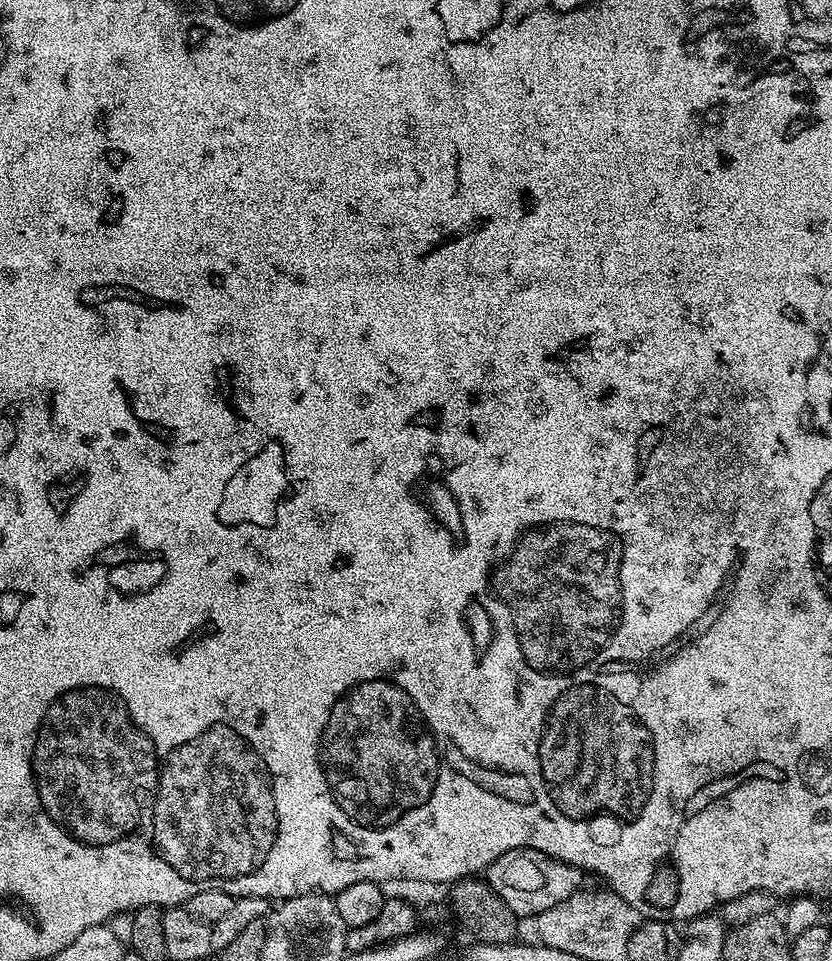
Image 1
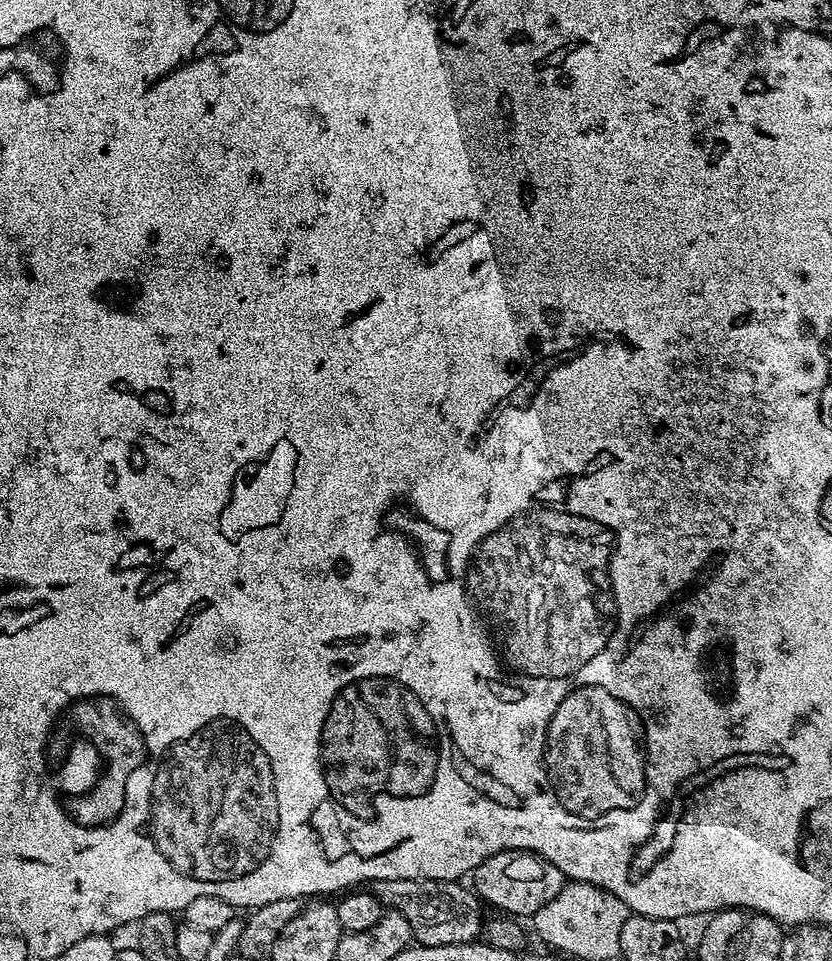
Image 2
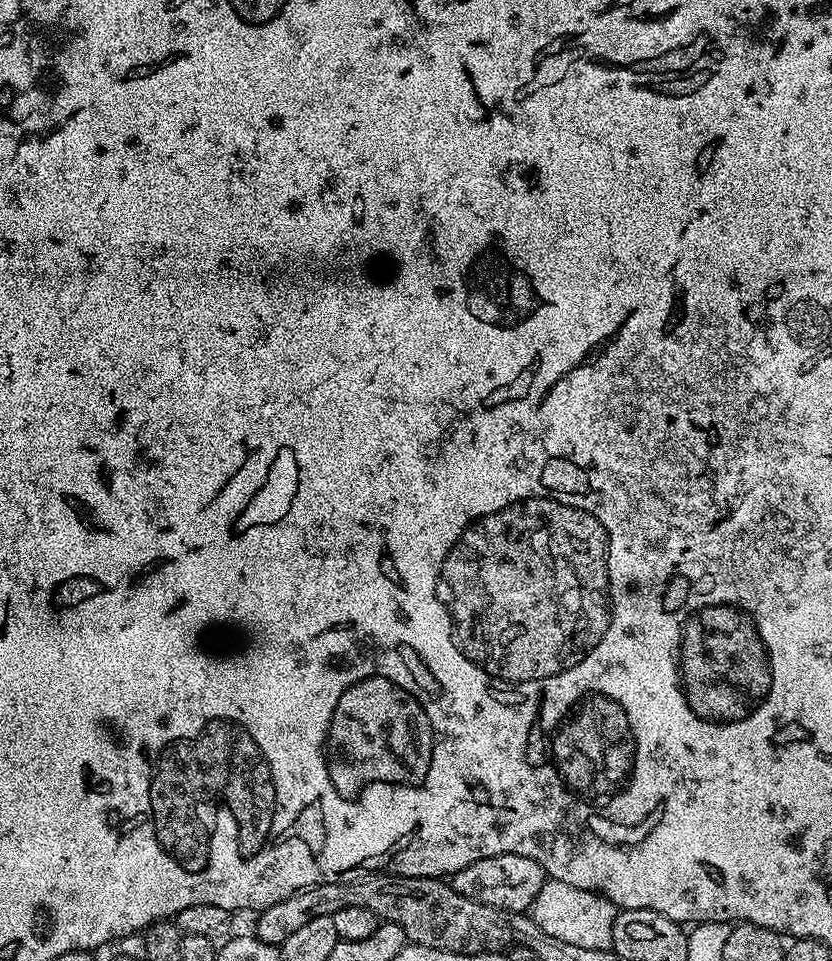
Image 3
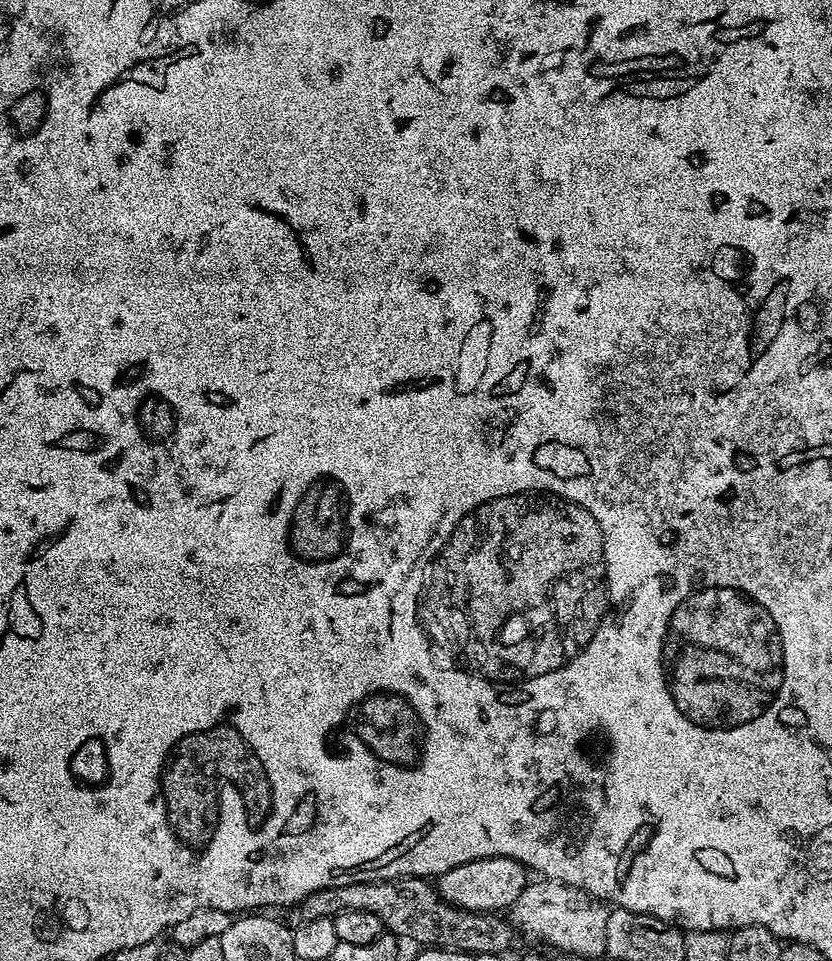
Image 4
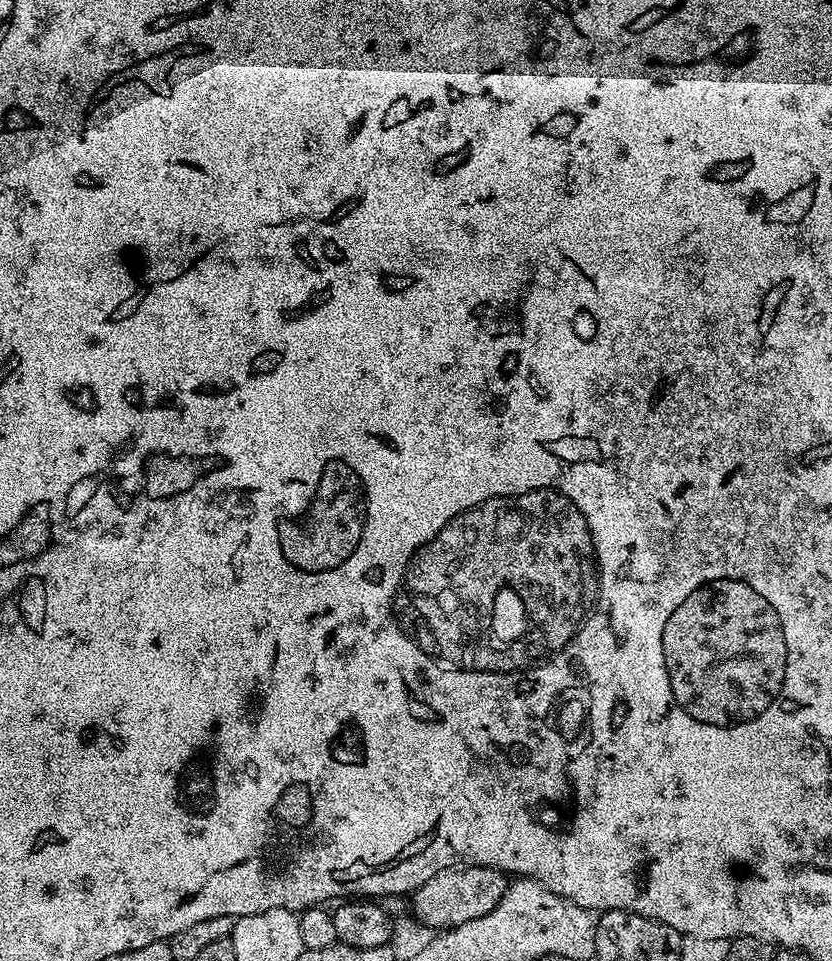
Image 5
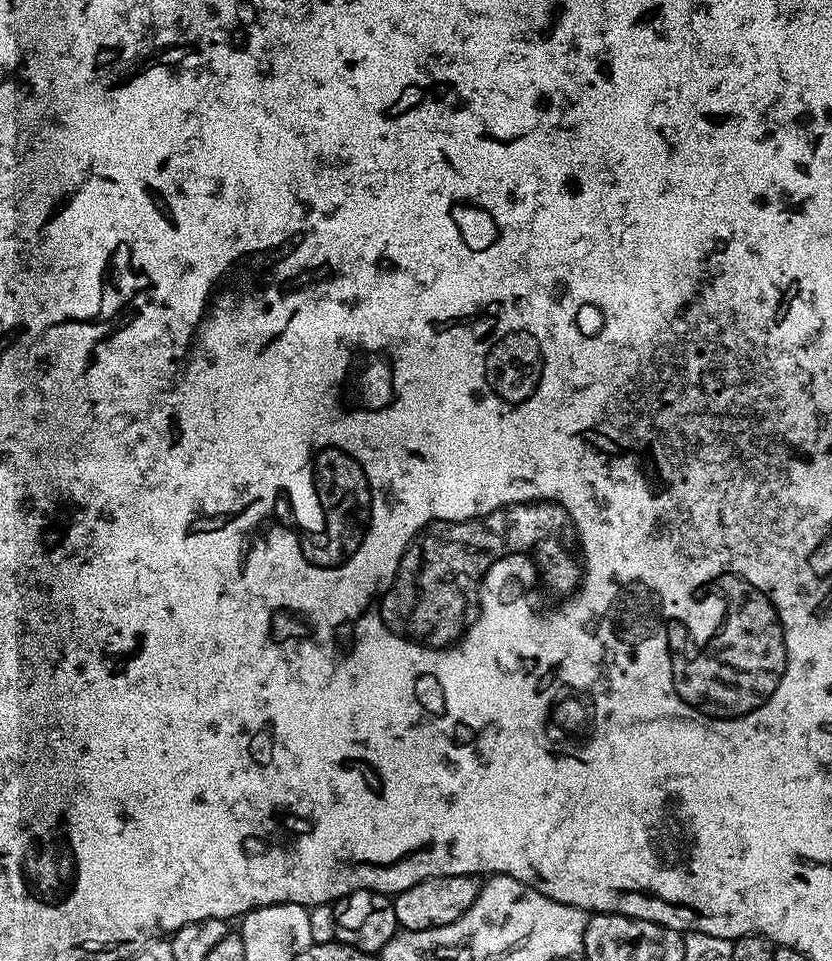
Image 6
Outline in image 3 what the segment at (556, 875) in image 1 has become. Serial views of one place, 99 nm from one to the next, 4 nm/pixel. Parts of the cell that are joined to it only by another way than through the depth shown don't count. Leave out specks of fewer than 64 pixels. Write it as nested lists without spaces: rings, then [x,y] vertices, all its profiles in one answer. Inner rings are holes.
[[[498,854],[458,870],[450,877],[450,883],[458,894],[462,894],[462,898],[470,898],[498,910],[527,913],[534,898],[538,898],[538,890],[542,890],[545,879],[544,868],[538,866],[534,858],[522,858],[522,854]]]

